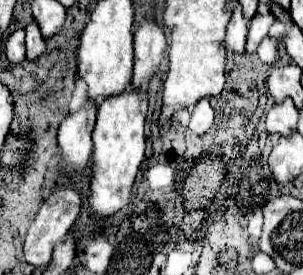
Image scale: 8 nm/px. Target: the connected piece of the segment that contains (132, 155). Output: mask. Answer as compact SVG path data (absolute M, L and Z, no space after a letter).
M128 85L122 93L106 97L98 107L98 119L92 133L92 179L90 179L90 207L94 215L108 217L120 211L132 195L132 185L146 147L146 113L148 113L148 85L134 89Z

